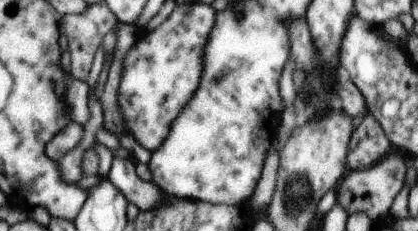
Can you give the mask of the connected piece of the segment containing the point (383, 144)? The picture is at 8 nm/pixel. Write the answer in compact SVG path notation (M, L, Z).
M368 113L351 134L347 146L345 170L348 172L373 166L393 149L394 145L388 141L386 133Z

